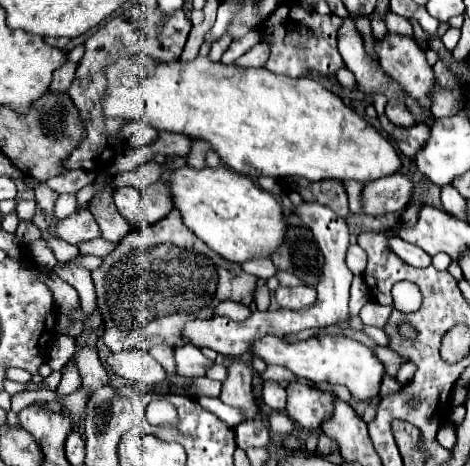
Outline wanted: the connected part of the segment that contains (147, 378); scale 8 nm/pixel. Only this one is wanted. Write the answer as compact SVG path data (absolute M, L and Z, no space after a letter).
M139 348L111 352L107 356L107 366L113 374L133 384L145 384L145 388L153 388L167 378L163 366Z

